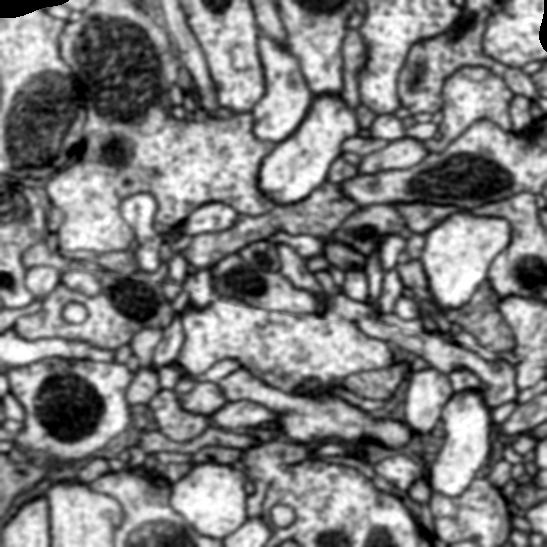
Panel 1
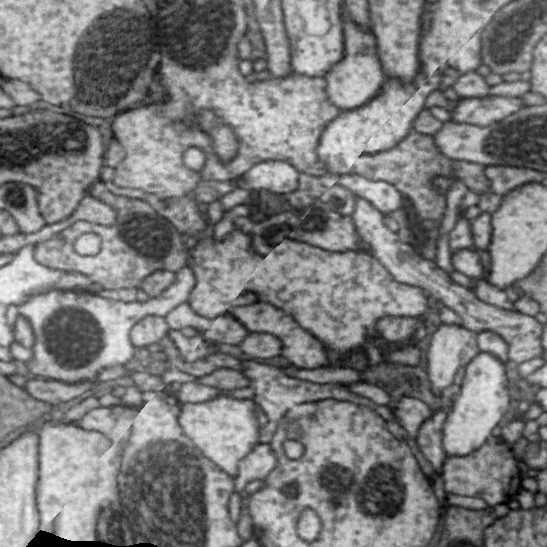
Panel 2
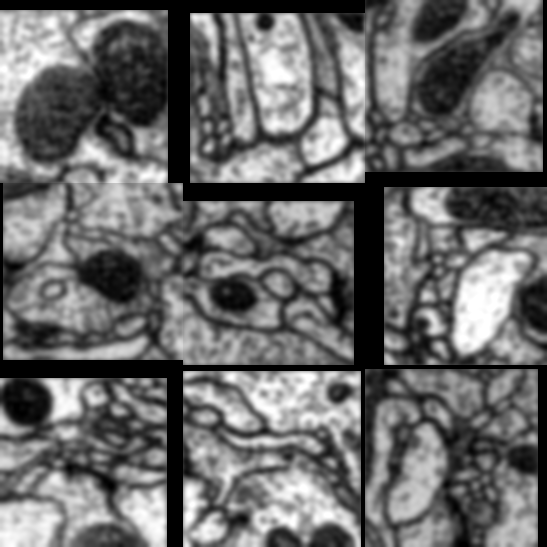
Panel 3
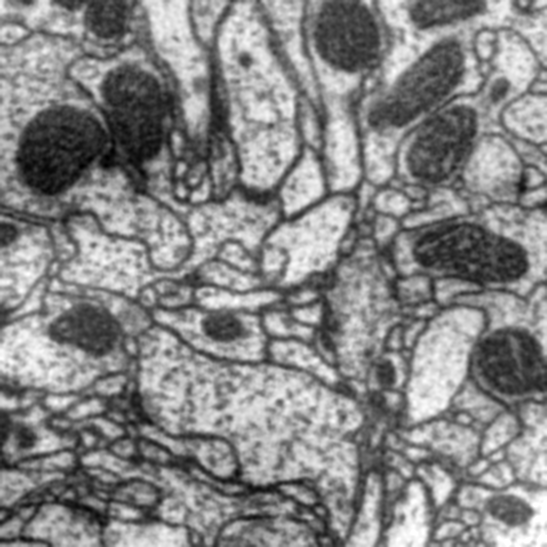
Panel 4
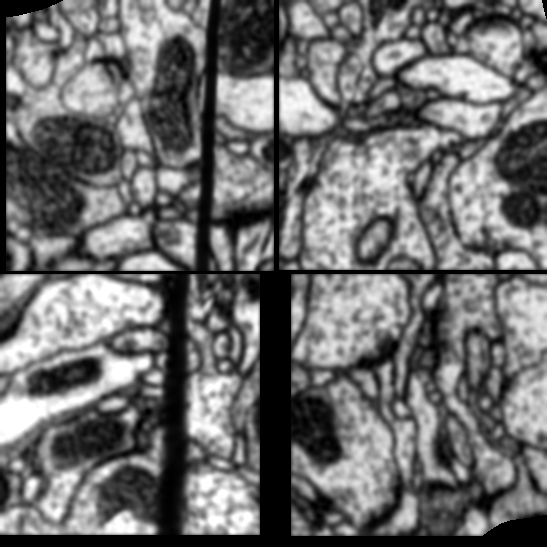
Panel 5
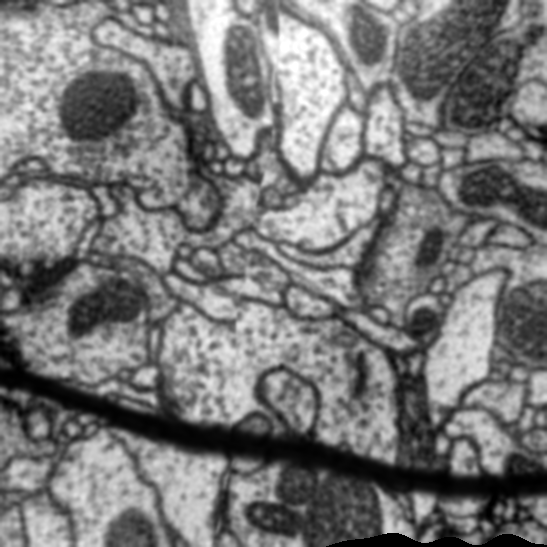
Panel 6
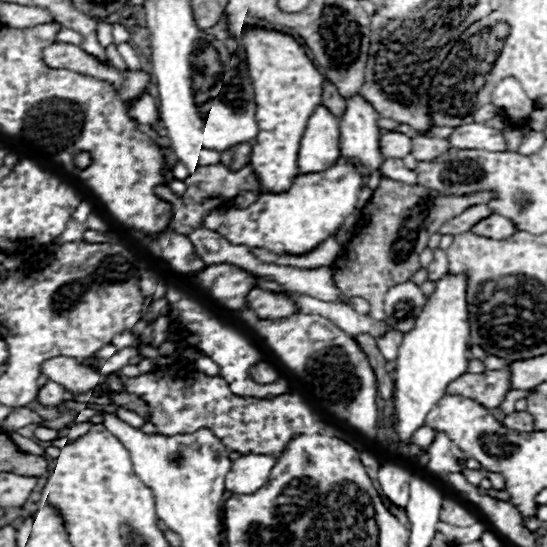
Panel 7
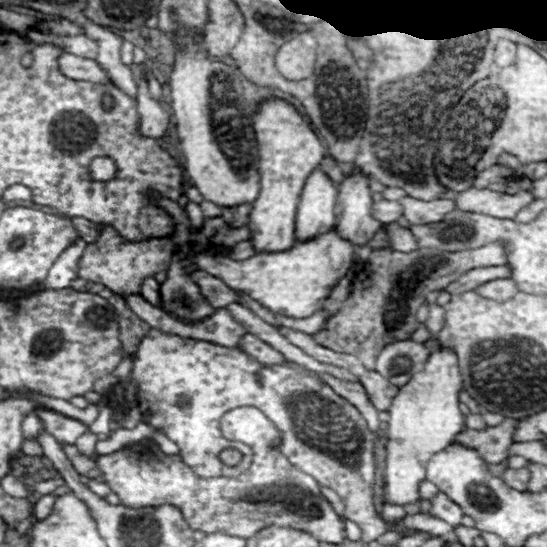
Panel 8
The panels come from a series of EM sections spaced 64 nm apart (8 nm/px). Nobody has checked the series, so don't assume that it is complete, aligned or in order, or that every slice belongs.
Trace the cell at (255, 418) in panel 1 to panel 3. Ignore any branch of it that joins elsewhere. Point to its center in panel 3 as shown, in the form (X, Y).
(204, 417)

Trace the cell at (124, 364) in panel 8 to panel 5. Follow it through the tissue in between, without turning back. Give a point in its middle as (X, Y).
(319, 376)

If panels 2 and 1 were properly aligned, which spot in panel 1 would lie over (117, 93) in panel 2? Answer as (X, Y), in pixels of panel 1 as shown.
(50, 154)

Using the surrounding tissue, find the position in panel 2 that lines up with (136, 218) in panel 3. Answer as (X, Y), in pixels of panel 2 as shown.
(170, 178)

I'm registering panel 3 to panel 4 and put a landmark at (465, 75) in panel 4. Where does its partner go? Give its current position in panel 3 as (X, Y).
(473, 9)

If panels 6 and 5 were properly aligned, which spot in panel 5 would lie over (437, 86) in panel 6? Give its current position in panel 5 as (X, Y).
(82, 189)

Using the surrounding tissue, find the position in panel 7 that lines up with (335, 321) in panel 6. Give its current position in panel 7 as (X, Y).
(312, 316)

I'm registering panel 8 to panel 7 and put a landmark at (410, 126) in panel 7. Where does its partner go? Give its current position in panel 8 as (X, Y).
(407, 189)

